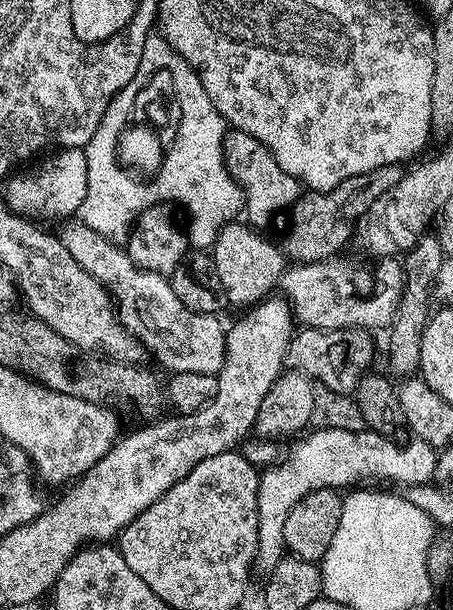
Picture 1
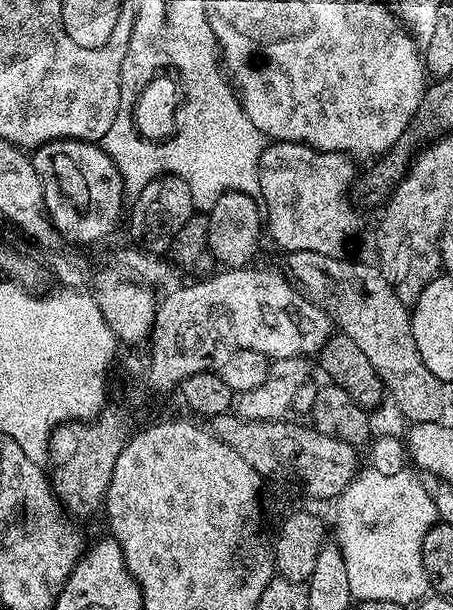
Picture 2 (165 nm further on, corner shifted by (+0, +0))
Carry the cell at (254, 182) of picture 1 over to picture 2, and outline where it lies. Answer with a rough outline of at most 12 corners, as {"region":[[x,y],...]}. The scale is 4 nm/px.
{"region":[[269,143],[266,232],[284,254],[343,257],[360,216],[345,153]]}

